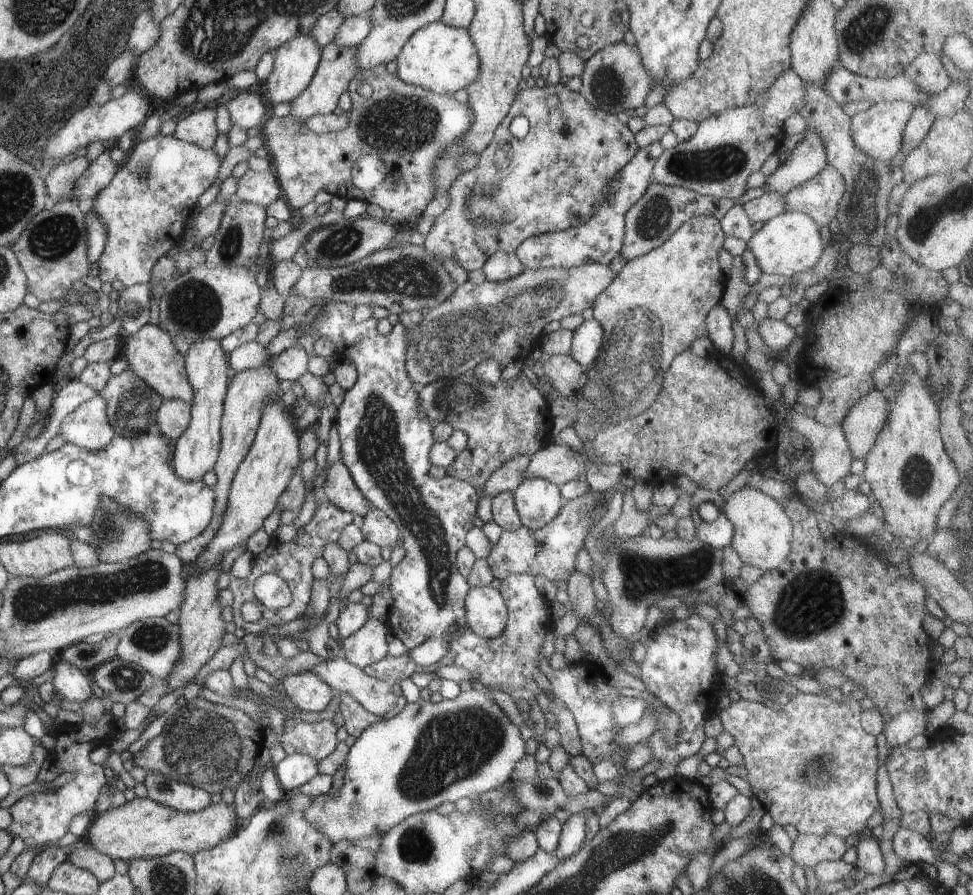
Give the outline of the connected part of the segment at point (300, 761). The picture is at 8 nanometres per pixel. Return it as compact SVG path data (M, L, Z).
M294 753L287 755L272 766L272 769L278 778L278 784L285 792L302 786L318 774L317 763L318 761L310 755Z

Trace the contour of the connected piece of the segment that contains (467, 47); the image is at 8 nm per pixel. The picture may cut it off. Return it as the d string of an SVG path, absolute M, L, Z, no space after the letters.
M441 20L414 32L402 47L396 64L396 76L402 82L450 96L474 82L480 70L478 51L468 29L451 27Z

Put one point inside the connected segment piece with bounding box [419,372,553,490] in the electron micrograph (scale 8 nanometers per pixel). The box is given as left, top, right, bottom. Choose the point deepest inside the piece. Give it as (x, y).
(507, 419)

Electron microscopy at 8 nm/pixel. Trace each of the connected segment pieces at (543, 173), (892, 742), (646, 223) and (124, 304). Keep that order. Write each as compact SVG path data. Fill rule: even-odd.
M561 83L546 84L543 88L526 87L517 94L506 118L495 130L490 144L479 154L475 166L460 173L451 184L448 190L451 205L436 217L423 247L439 263L452 258L469 273L482 268L488 257L498 251L514 253L525 238L584 224L595 213L599 203L607 200L615 175L637 153L639 146L634 135L616 115L594 108L578 91L572 91ZM552 94L558 98L555 108L546 103L546 98ZM516 116L526 116L529 122L529 132L524 138L510 133L510 122Z
M910 711L886 721L884 738L889 748L900 747L926 730L927 711Z
M650 183L645 193L630 207L625 214L625 237L620 251L626 261L648 254L666 242L693 216L712 215L719 220L734 206L734 199L717 199L708 195L701 195L688 189Z
M138 283L137 285L130 285L126 287L118 296L118 314L122 317L120 320L121 332L122 335L131 335L135 332L138 332L140 328L146 325L146 320L144 320L144 314L150 312L150 291L147 284Z

